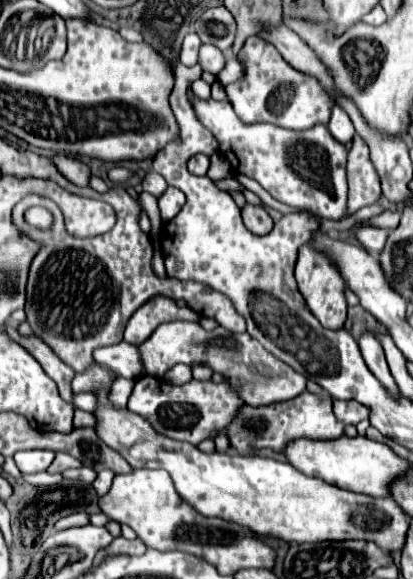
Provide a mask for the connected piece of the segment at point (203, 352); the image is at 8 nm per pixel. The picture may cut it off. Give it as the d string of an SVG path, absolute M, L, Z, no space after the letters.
M181 320L167 322L167 324L161 324L149 336L149 340L145 340L139 346L139 354L141 354L145 374L151 374L151 376L163 376L165 370L173 368L179 362L187 366L193 366L193 364L209 366L213 372L219 372L225 378L231 390L239 394L239 398L245 404L251 404L251 406L295 398L301 392L305 392L305 386L307 386L307 378L303 374L299 374L297 370L293 370L273 354L269 354L269 350L265 350L247 332L233 334L223 326L217 326L215 330L207 332L197 322L181 322Z

